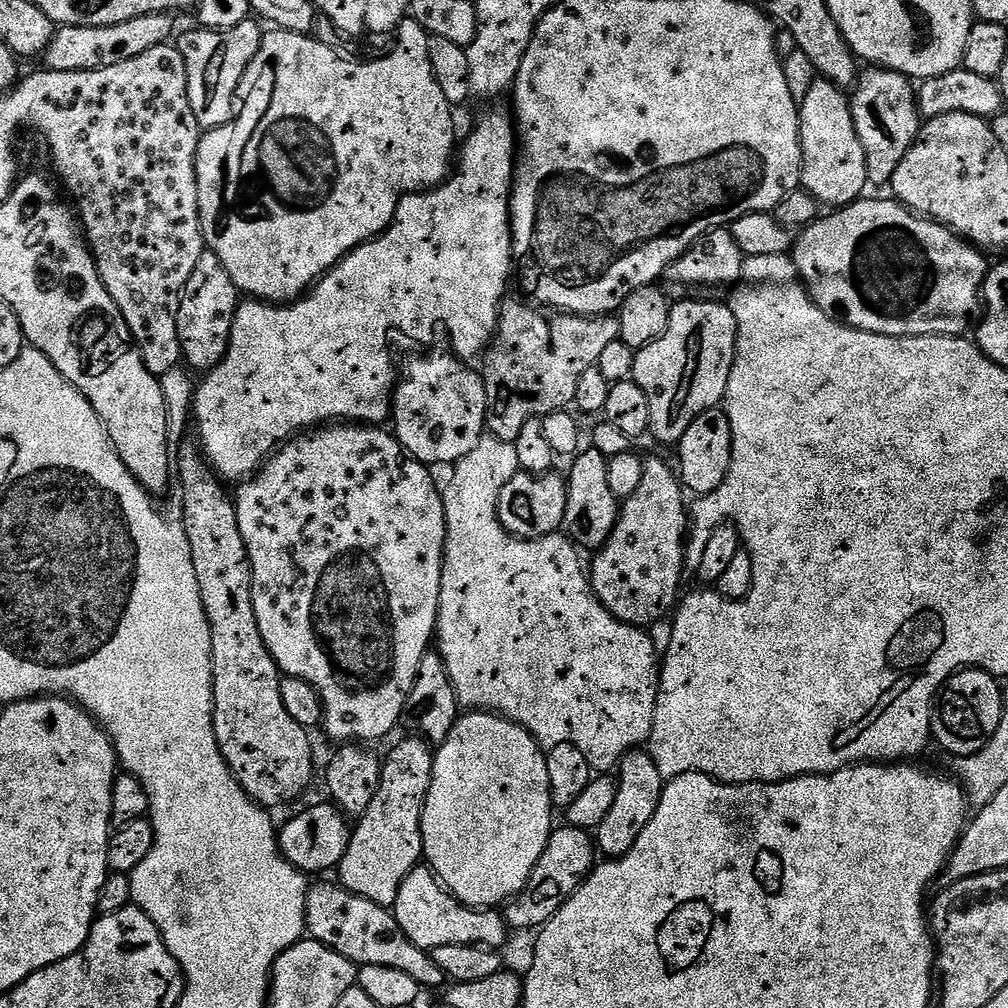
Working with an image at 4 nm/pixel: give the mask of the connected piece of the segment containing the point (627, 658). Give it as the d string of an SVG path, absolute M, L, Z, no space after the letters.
M495 438L481 440L478 446L474 446L474 450L470 450L470 454L456 461L451 469L452 477L448 480L448 489L445 487L442 492L448 537L444 540L444 573L440 587L440 609L436 619L435 639L438 644L440 640L438 651L450 674L450 682L454 686L456 701L460 703L461 709L490 712L506 720L512 720L515 724L522 725L545 750L563 744L578 746L578 750L586 754L586 762L590 762L593 770L600 774L608 774L619 765L620 759L626 753L647 745L652 733L656 692L660 688L661 661L658 659L658 648L656 652L656 644L648 637L649 633L645 629L634 628L630 624L615 620L610 610L606 610L606 606L598 602L598 598L592 592L592 582L586 571L585 561L584 564L580 561L581 553L567 535L553 534L537 540L522 540L504 529L496 512L498 498L502 486L506 486L506 482L510 482L510 478L514 478L519 471L521 466L515 443Z

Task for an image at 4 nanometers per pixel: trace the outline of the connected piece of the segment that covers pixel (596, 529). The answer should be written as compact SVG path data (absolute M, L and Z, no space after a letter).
M584 450L571 464L572 469L566 472L568 501L562 528L581 549L599 550L610 538L620 514L620 504L616 496L610 494L610 482L606 482L606 458L601 452Z

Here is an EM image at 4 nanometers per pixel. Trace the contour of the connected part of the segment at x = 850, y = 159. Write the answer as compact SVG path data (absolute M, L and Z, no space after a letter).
M818 78L814 86L810 86L810 94L806 94L806 98L798 107L800 109L800 149L802 150L800 183L803 191L810 193L817 204L828 210L839 210L848 204L853 204L865 195L864 188L867 189L869 183L866 154L862 150L862 142L856 133L852 106L845 89L830 80Z

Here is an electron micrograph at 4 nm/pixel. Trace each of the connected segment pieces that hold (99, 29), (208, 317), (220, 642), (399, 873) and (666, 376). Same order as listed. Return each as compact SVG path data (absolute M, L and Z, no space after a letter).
M151 12L142 18L130 18L130 22L118 22L118 26L66 24L57 27L50 46L44 51L43 67L49 72L85 72L130 62L130 58L138 58L138 54L146 54L146 50L154 50L154 46L162 46L173 39L172 19L167 12Z
M205 250L186 282L178 306L178 338L185 365L203 370L217 368L228 349L237 307L238 293L230 274L226 274L226 266L222 266L222 258Z
M195 443L192 444L182 445L180 456L178 452L178 480L180 476L180 484L184 487L184 516L182 515L182 523L186 530L186 538L190 542L192 561L194 562L194 574L198 578L202 606L208 615L208 625L210 626L210 634L212 635L212 717L214 718L214 734L218 742L218 750L222 754L224 761L228 764L229 770L232 771L232 777L242 786L242 790L248 797L255 800L260 807L276 810L279 804L288 804L291 800L298 799L312 784L312 744L308 741L310 732L309 729L298 726L298 722L294 722L294 718L290 718L286 706L282 706L282 690L280 689L280 677L282 673L280 667L274 662L270 650L266 650L266 642L262 642L262 630L258 630L258 618L254 618L252 567L250 566L248 551L242 542L242 530L238 530L238 518L236 517L236 506L233 497L230 495L230 492L224 489L227 487L221 482L216 473L212 471L208 461L203 457L201 449Z
M421 739L400 740L385 755L380 770L378 794L370 810L355 821L346 854L338 869L339 883L347 892L358 894L375 904L395 905L404 879L421 863L422 810L432 781L434 752Z
M681 300L672 304L666 334L639 349L634 358L632 379L642 386L642 394L650 402L651 439L679 445L682 434L690 430L690 422L723 401L736 357L737 334L736 319L727 303Z

